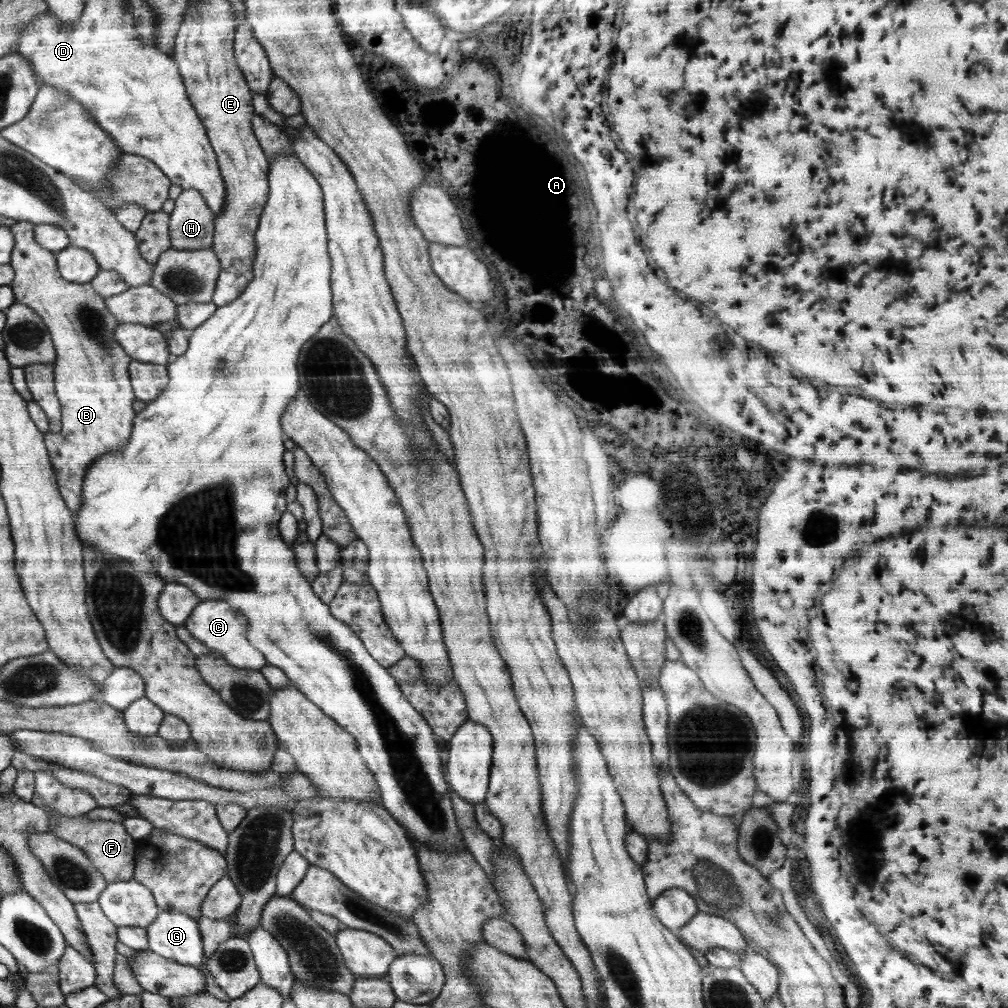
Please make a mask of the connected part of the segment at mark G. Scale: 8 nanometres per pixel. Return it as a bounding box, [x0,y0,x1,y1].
[146,911,206,967]

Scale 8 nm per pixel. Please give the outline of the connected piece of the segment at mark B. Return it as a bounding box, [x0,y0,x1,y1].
[8,219,138,513]

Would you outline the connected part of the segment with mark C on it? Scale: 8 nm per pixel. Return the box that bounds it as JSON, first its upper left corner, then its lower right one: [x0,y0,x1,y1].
[182,600,268,670]

